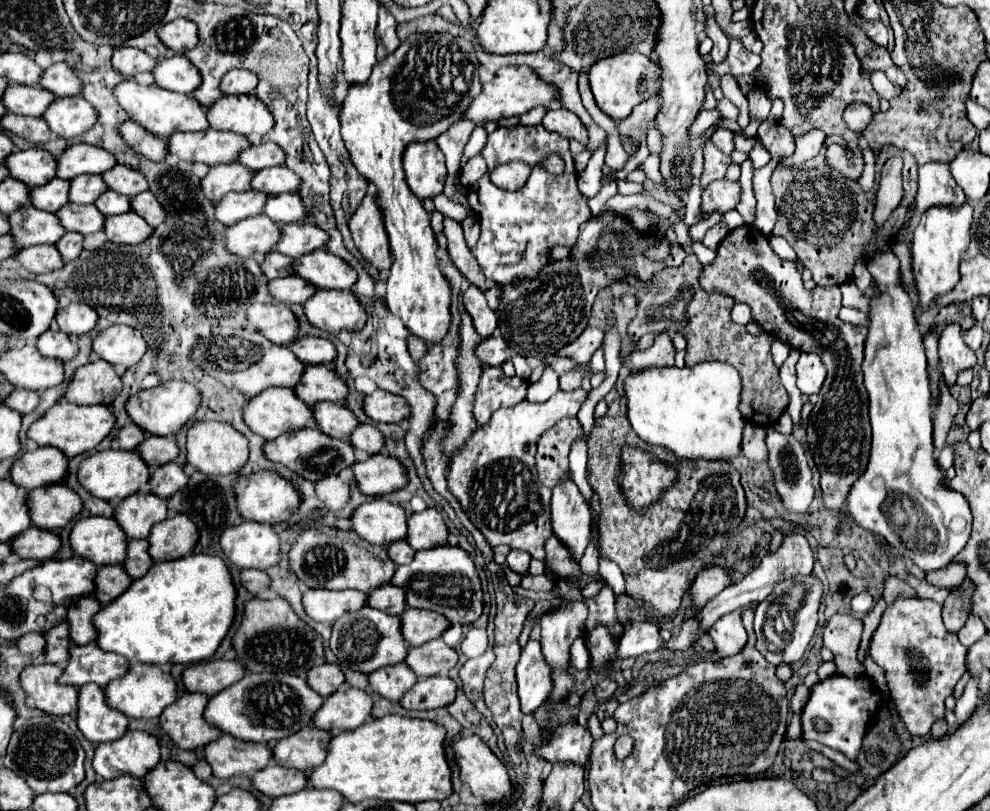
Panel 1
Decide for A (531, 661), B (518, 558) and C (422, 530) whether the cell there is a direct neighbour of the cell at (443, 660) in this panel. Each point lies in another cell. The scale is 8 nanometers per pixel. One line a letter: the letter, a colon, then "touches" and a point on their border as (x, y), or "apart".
A: apart
B: apart
C: apart

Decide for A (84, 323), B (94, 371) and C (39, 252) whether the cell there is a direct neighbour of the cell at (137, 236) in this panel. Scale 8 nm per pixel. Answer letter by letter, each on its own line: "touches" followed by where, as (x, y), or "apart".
A: apart
B: apart
C: apart

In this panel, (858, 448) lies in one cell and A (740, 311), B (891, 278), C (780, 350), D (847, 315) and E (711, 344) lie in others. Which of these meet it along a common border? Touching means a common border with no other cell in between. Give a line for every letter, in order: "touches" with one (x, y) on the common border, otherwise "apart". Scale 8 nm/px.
A: touches (747, 306)
B: touches (868, 416)
C: touches (782, 342)
D: touches (848, 321)
E: touches (715, 289)

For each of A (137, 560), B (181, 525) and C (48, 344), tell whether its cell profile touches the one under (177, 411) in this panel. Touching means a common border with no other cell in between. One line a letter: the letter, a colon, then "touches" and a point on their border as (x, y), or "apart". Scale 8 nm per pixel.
A: apart
B: apart
C: apart

